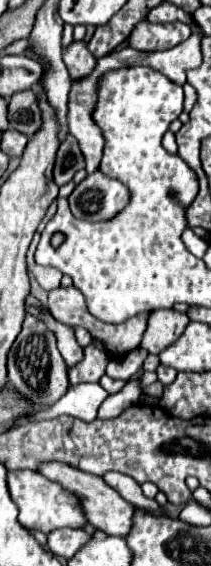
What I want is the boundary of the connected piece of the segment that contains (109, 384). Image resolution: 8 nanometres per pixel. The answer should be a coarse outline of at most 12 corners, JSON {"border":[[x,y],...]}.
{"border":[[109,376],[99,380],[109,394],[117,392],[125,386],[123,380],[115,380]]}

